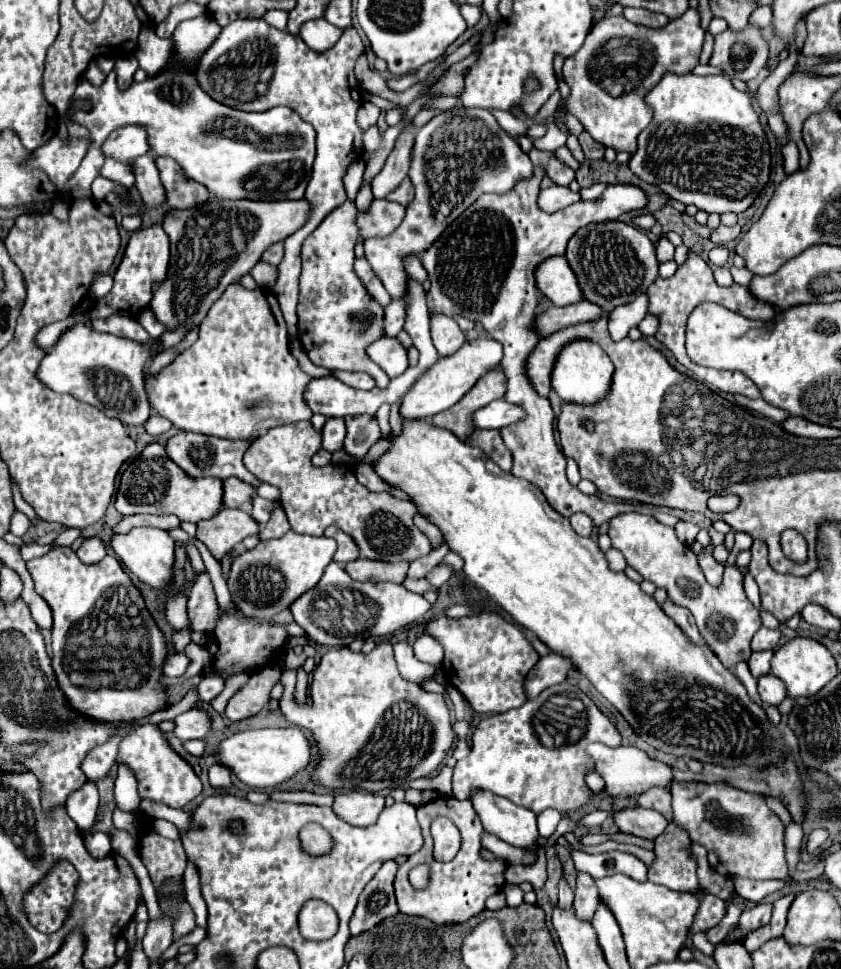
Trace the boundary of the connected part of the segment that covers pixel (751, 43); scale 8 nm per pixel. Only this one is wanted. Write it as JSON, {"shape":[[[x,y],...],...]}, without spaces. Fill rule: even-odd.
{"shape":[[[747,24],[747,28],[741,32],[727,28],[715,36],[715,50],[709,64],[723,68],[733,78],[749,82],[759,74],[767,58],[769,42],[763,38],[761,28]],[[735,42],[739,42],[739,54],[733,54]]]}

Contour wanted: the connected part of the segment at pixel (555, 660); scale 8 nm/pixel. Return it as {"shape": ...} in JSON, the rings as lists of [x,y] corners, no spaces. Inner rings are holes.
{"shape":[[[551,652],[549,656],[541,658],[531,668],[531,672],[525,678],[525,694],[527,694],[527,700],[537,698],[549,686],[555,686],[555,684],[565,682],[565,678],[571,674],[571,670],[575,672],[573,664],[567,658],[563,658],[561,654]]]}

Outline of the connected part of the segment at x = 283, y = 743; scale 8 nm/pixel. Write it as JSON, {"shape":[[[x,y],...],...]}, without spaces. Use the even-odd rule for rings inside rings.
{"shape":[[[267,728],[267,730],[247,730],[239,732],[227,740],[221,742],[217,760],[225,766],[229,766],[239,780],[243,780],[247,786],[255,790],[273,788],[277,784],[283,784],[285,780],[293,778],[301,770],[307,768],[313,760],[311,744],[307,742],[307,736],[301,732],[301,728]]]}

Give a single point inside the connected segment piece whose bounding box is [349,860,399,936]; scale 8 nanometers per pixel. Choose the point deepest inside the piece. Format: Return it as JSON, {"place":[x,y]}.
{"place":[377,901]}

